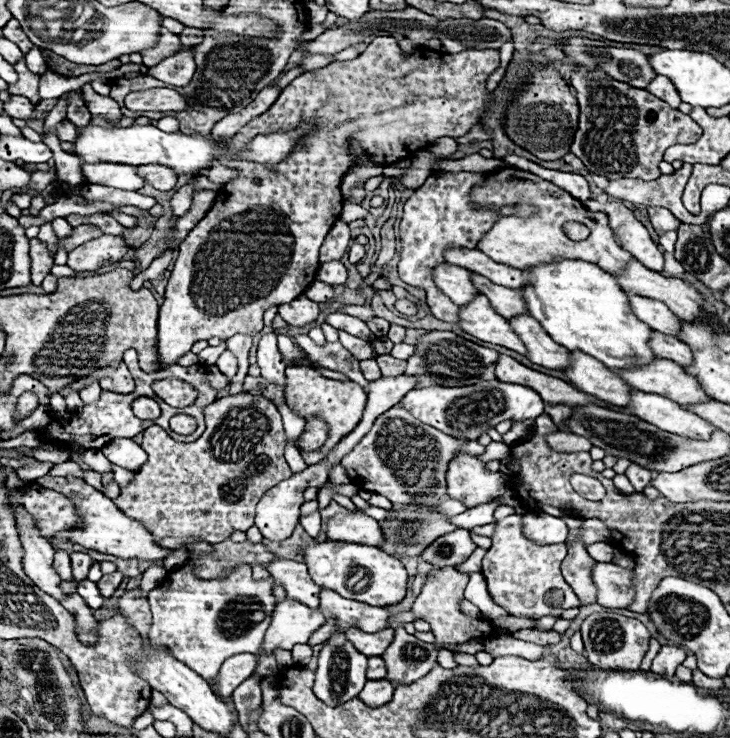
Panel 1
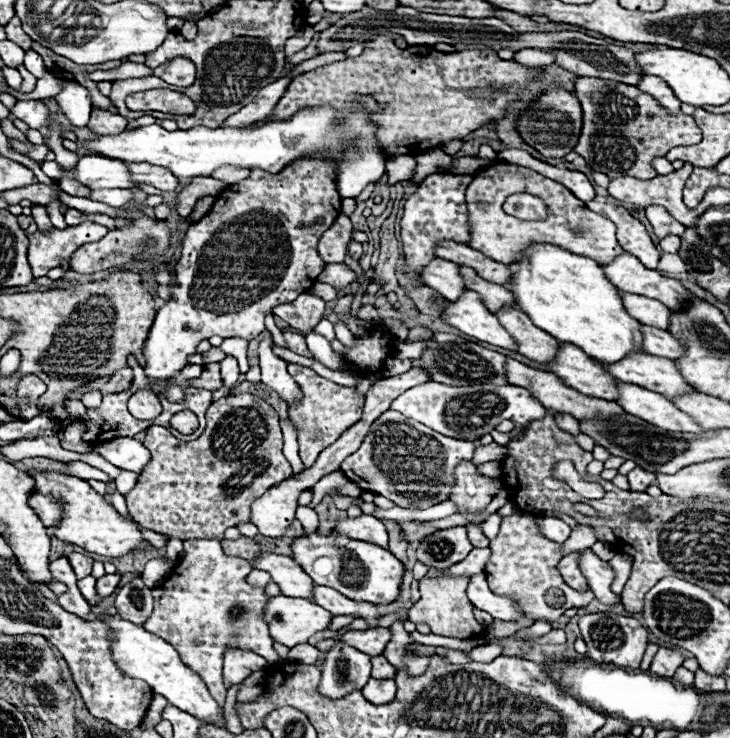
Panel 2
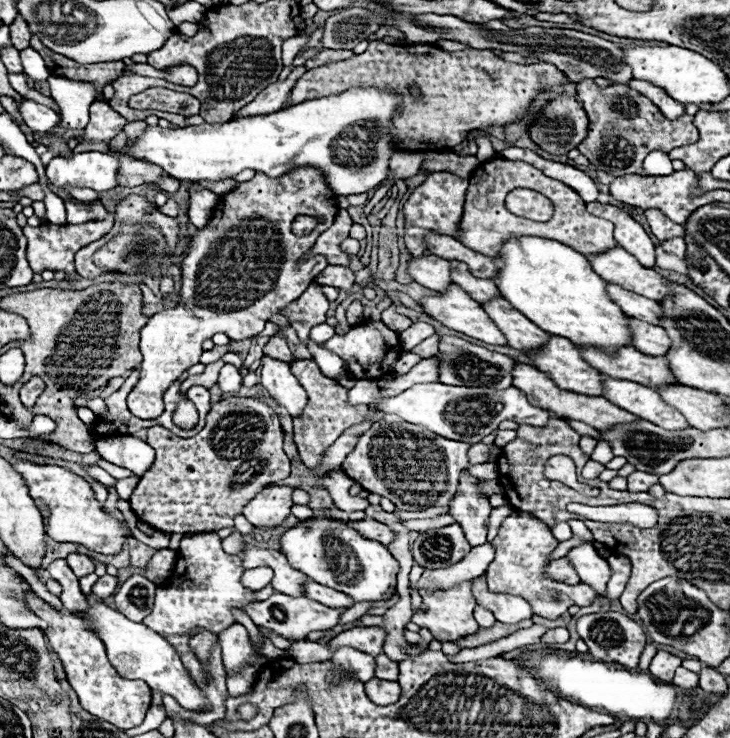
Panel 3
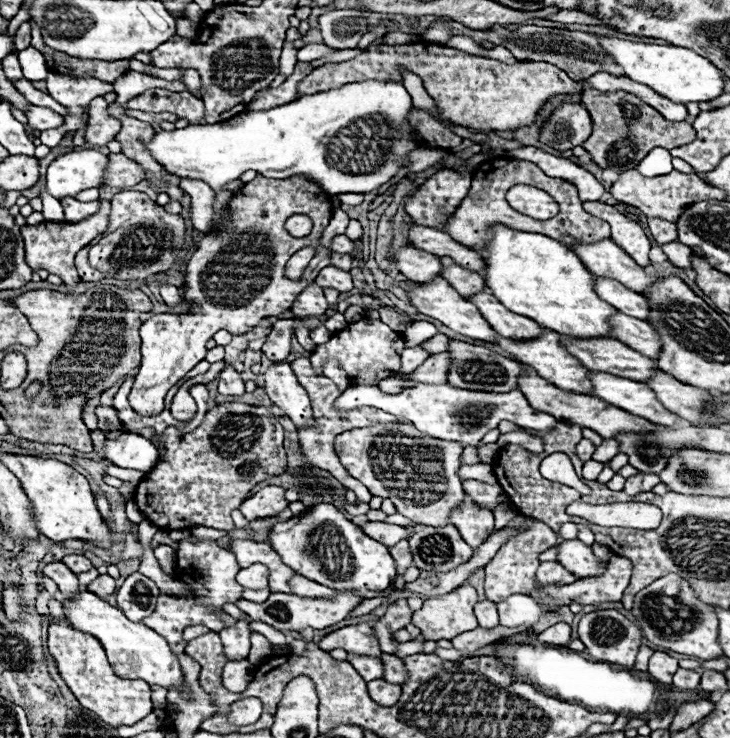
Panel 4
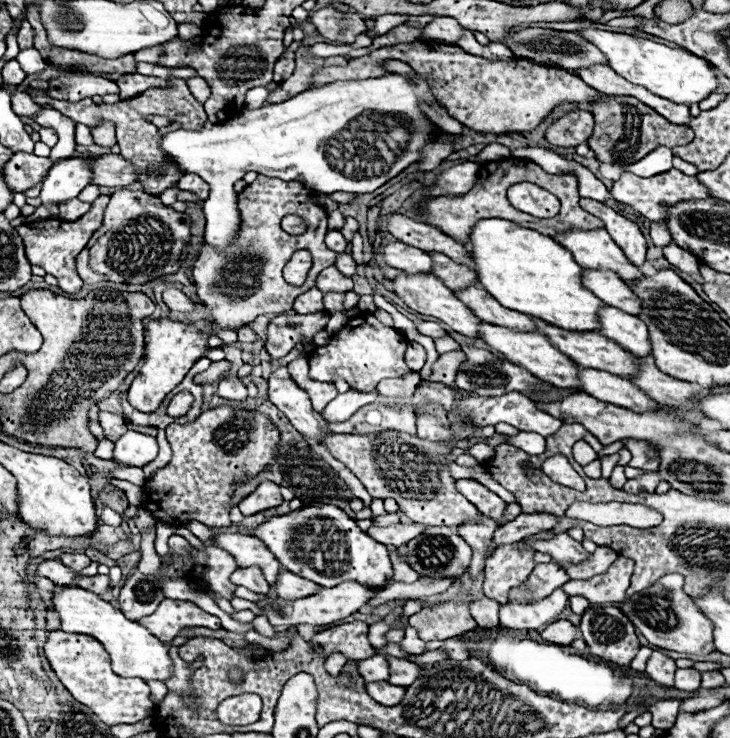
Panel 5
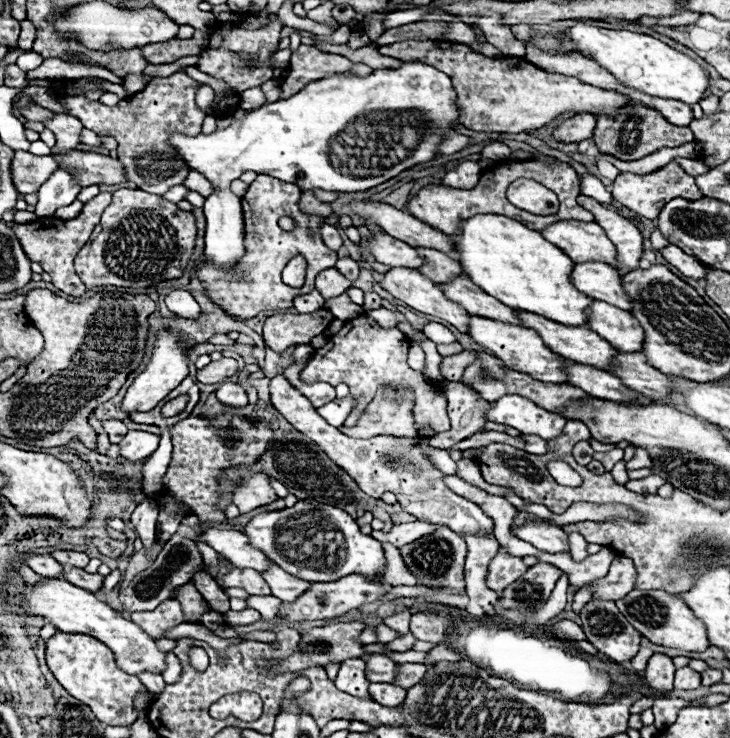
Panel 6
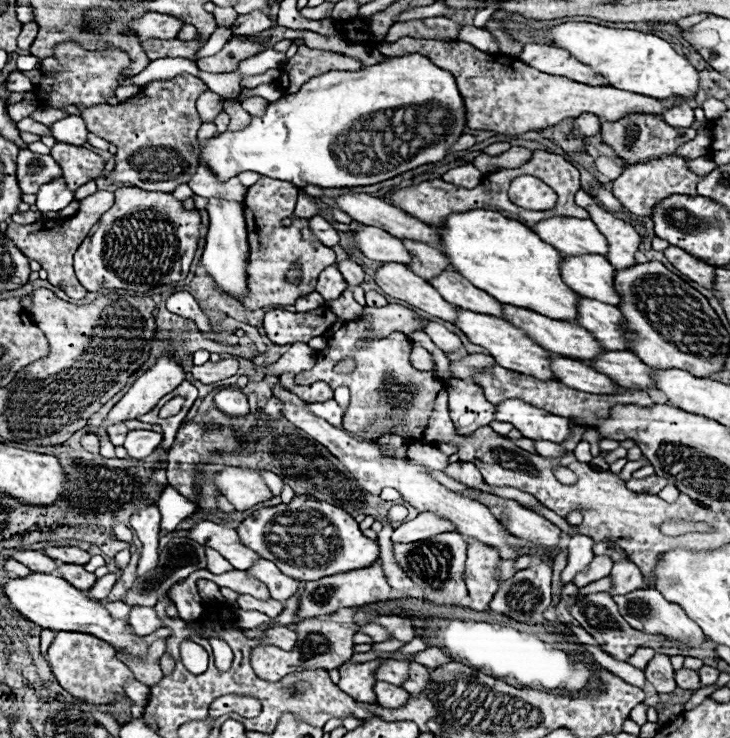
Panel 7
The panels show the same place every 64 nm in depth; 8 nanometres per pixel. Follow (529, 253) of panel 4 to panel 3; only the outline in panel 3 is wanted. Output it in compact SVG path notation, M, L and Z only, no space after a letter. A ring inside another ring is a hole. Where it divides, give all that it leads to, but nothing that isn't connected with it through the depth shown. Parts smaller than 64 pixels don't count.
M520 236L508 238L494 262L498 264L494 284L502 298L548 334L564 336L574 344L606 348L606 352L614 352L618 346L630 346L626 316L606 296L606 282L592 272L584 254L556 240Z

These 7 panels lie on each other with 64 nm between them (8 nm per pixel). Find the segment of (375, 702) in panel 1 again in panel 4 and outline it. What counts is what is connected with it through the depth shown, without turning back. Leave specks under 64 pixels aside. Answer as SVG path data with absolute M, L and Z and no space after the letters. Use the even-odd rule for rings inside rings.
M372 680L368 682L370 698L374 698L382 706L394 706L400 700L402 688L398 684L386 684L386 680Z

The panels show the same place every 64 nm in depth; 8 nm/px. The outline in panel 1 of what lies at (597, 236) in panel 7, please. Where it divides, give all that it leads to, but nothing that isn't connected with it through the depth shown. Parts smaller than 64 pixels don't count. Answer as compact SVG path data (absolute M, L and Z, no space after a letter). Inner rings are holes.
M630 260L618 274L614 274L614 278L626 294L662 300L682 320L694 320L694 316L700 316L706 306L704 298L690 284L648 270L638 260Z

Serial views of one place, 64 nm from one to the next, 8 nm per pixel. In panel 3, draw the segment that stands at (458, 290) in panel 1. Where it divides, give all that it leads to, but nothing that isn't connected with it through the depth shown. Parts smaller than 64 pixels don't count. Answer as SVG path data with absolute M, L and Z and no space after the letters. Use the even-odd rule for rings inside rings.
M424 254L424 256L410 256L408 258L406 272L414 278L414 282L430 288L430 290L442 290L450 280L450 264L444 258Z

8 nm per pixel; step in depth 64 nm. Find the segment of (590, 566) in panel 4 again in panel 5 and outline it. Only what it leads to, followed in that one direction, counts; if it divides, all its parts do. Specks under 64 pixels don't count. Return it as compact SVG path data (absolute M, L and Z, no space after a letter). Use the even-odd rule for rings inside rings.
M566 532L552 534L550 538L536 538L536 534L528 534L524 540L530 546L534 546L536 552L550 554L552 560L556 560L556 562L572 562L572 564L578 564L578 562L590 558L590 554L582 548L582 544L574 542Z

